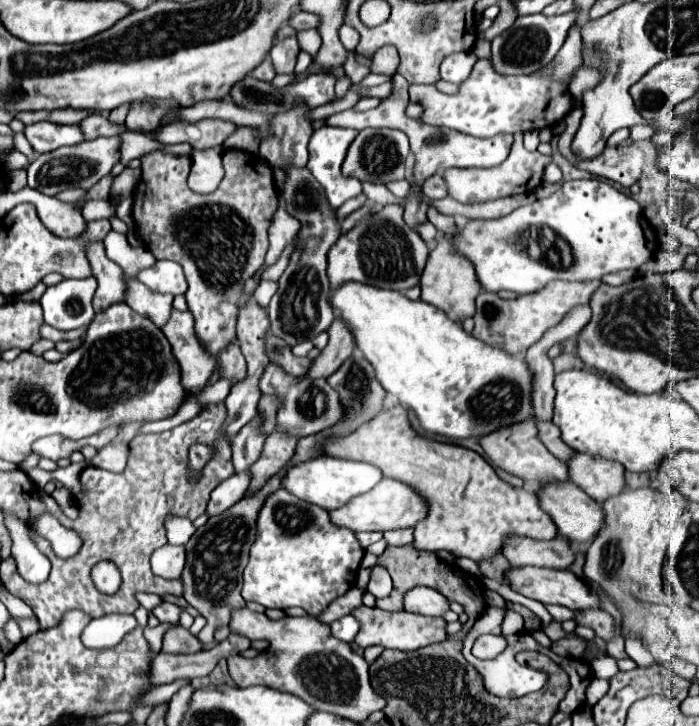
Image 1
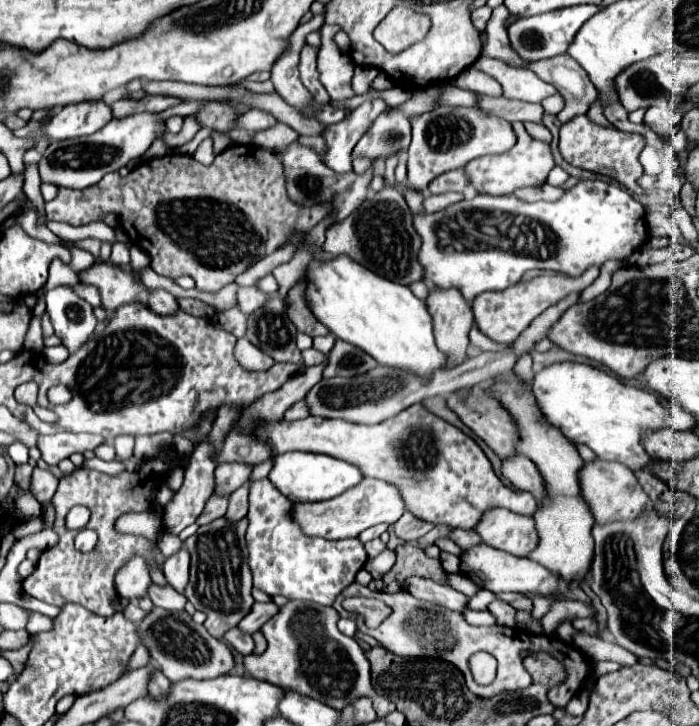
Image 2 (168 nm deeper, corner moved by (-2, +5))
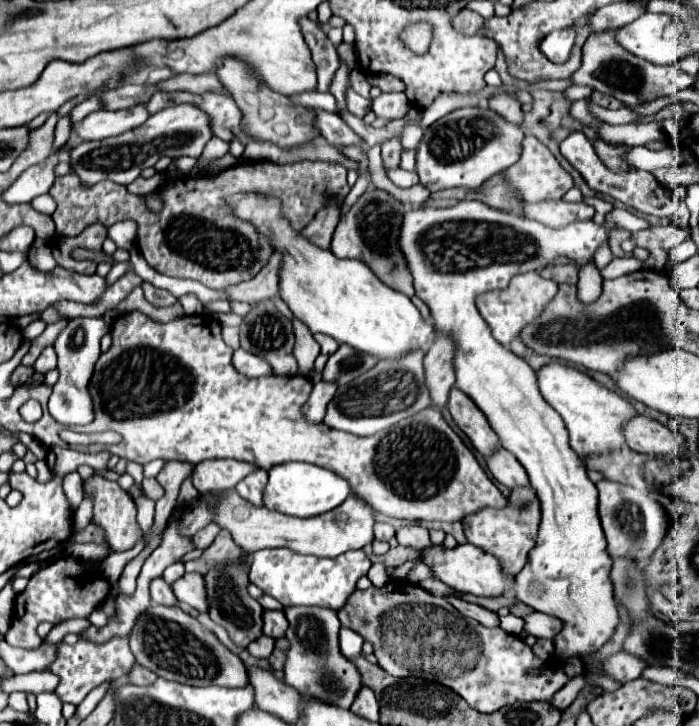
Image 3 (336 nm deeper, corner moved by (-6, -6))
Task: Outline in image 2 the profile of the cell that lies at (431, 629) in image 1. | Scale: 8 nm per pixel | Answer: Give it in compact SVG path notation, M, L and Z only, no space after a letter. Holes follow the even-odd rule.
M352 582L348 588L344 588L344 592L334 602L334 608L338 610L338 614L342 618L348 616L348 612L342 608L342 600L350 598L350 596L378 598L378 600L384 600L392 608L392 614L378 628L368 628L364 624L364 618L356 616L354 620L356 620L358 630L362 630L364 634L376 638L382 648L386 648L388 652L394 652L396 656L402 656L402 658L420 658L420 656L428 658L430 656L430 658L440 658L440 660L456 666L464 674L468 690L472 694L480 696L480 698L492 698L492 696L496 696L500 692L506 692L506 690L528 688L532 684L532 676L524 668L524 658L530 656L530 654L536 654L536 652L548 652L550 656L554 656L556 660L560 660L560 664L564 664L566 680L562 684L554 686L552 690L548 690L550 702L554 706L558 706L558 708L566 706L568 700L582 690L582 684L590 676L588 658L584 654L576 652L576 648L560 646L564 642L554 640L550 636L532 634L532 632L526 632L522 628L506 628L506 626L498 626L498 624L496 626L472 626L472 624L468 624L464 620L464 616L460 612L448 610L448 608L432 608L432 610L428 610L422 602L418 602L406 590L398 590L394 594L386 594L386 592L374 592L368 586L362 586L358 582ZM478 650L486 650L486 652L494 654L496 660L498 660L498 674L496 674L496 680L490 686L476 686L476 682L472 680L472 674L468 670L468 658L474 652L478 652Z

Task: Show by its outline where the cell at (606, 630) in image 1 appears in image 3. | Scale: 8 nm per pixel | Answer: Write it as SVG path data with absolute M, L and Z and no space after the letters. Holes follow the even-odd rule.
M538 611L530 613L528 617L524 617L524 621L526 621L526 631L528 631L528 633L532 633L534 637L540 637L540 639L550 639L550 641L552 641L552 639L562 631L562 627L564 627L564 623L558 621L556 617L546 615L546 613L538 613Z

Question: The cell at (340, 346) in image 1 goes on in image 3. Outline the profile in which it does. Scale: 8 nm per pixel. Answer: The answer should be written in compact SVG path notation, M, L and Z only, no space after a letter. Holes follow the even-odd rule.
M234 459L202 461L194 467L194 487L200 493L228 491L234 489L240 483L240 479L250 475L250 471L258 471L258 467Z

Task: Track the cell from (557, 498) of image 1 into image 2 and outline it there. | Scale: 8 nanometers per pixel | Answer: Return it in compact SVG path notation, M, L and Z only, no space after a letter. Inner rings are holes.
M514 454L502 460L502 476L508 478L518 490L532 492L536 498L544 496L544 482L538 468L522 454Z

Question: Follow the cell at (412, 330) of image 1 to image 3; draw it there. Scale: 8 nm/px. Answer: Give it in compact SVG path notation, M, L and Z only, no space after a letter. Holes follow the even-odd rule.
M250 193L250 195L232 195L228 201L234 203L234 213L238 217L250 219L258 227L258 231L274 239L274 249L286 255L282 259L280 271L280 297L286 301L292 313L308 325L312 333L324 333L336 339L338 343L346 343L356 351L374 355L376 359L402 359L402 355L408 355L410 351L426 351L430 347L434 339L434 327L422 319L420 311L406 295L378 281L376 275L366 267L366 263L360 263L356 259L336 259L330 249L320 249L308 243L308 239L300 237L294 229L290 229L290 223L286 223L286 219L280 217L278 199L270 197L262 199L262 195Z

